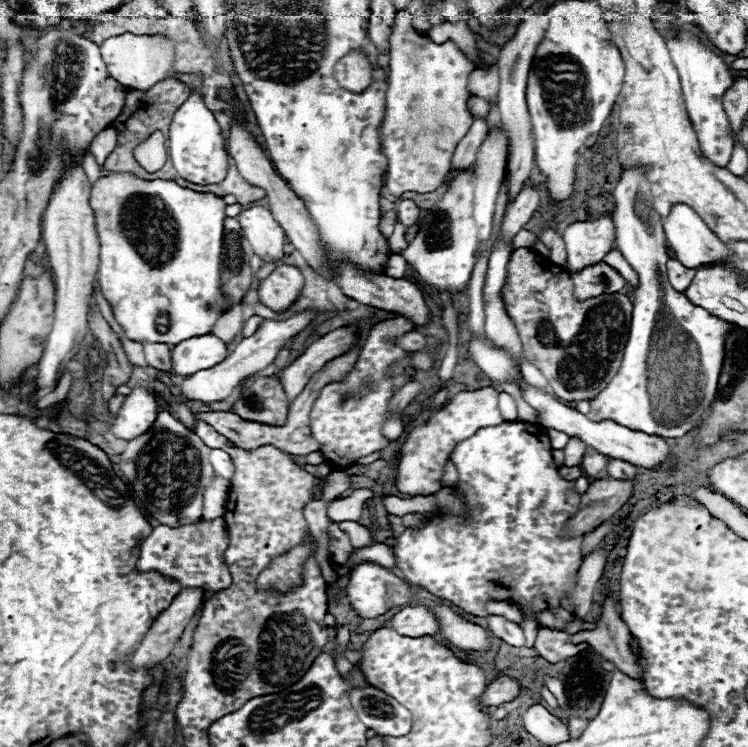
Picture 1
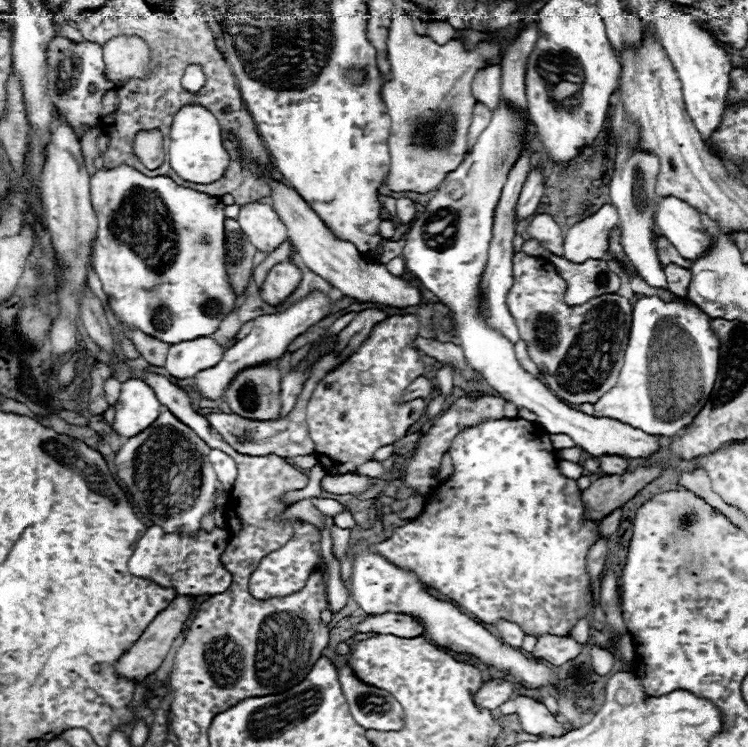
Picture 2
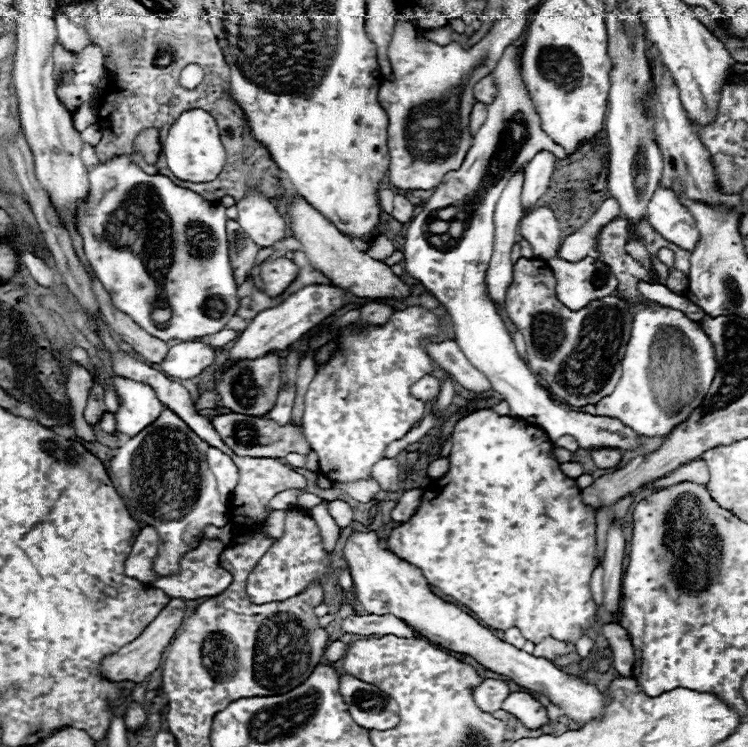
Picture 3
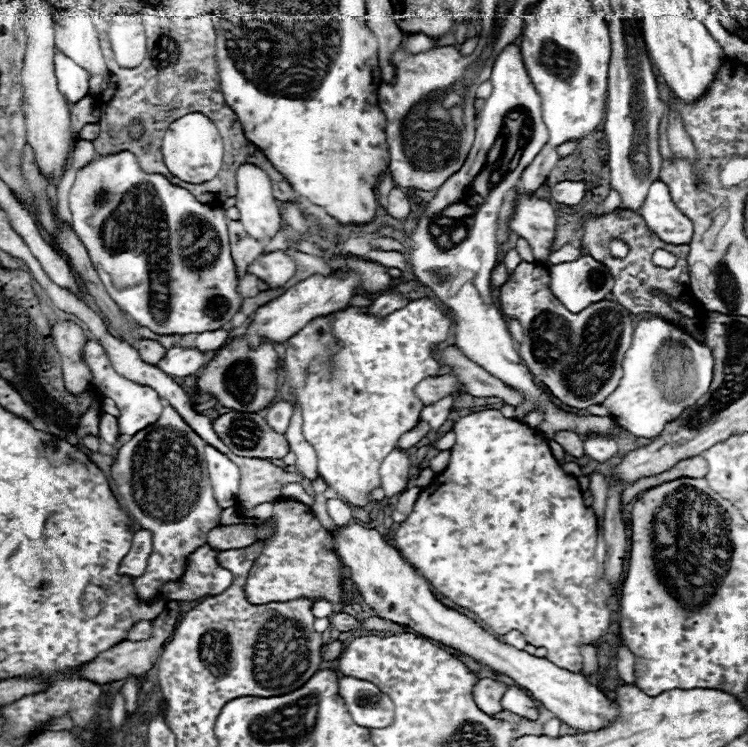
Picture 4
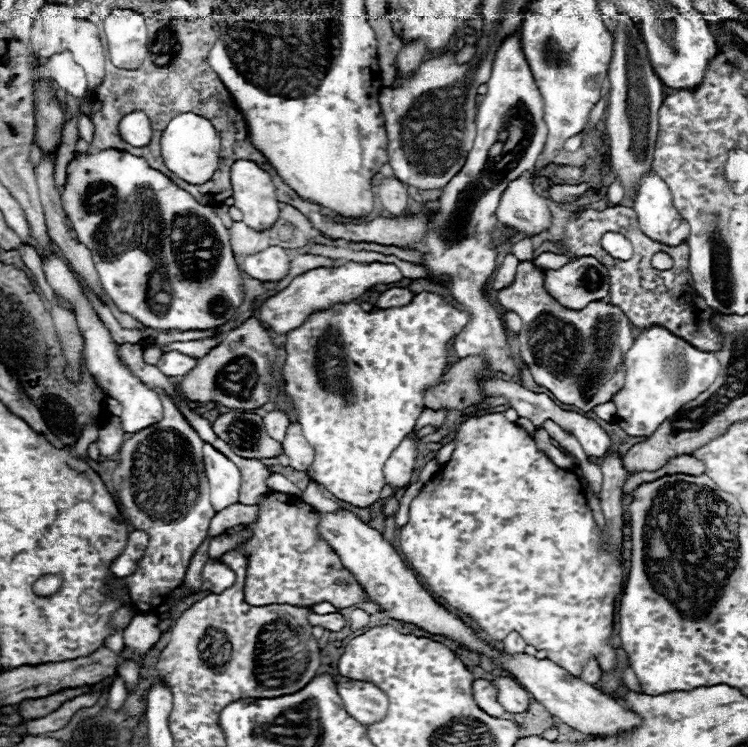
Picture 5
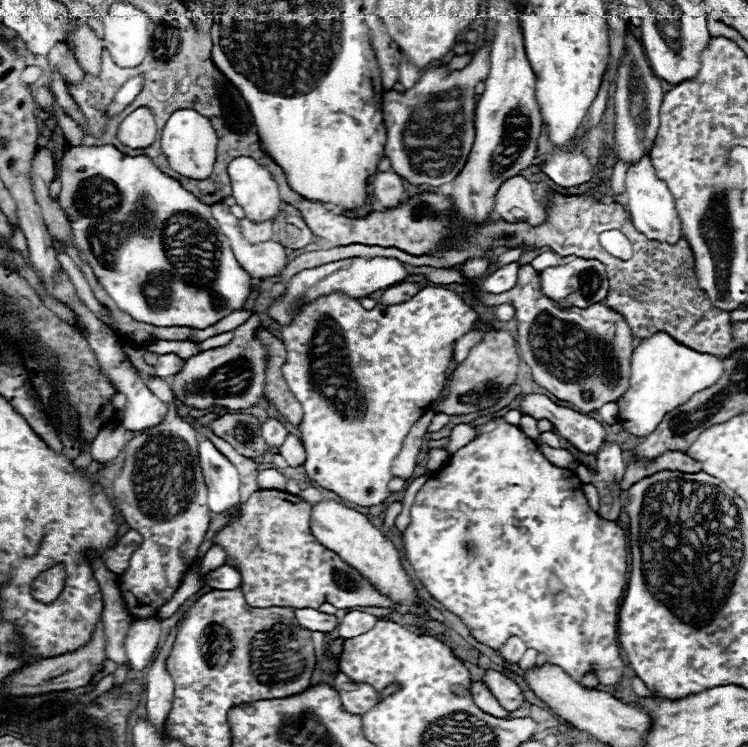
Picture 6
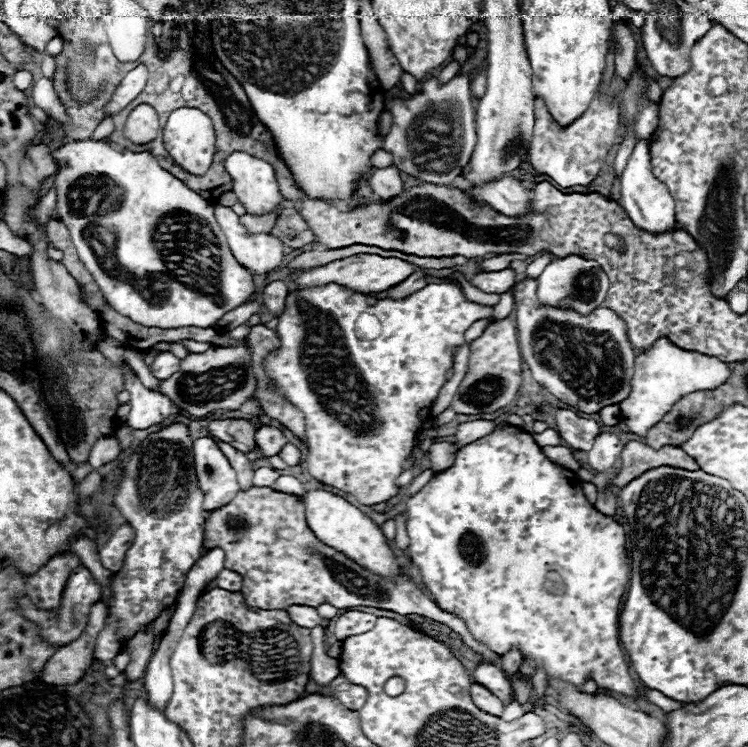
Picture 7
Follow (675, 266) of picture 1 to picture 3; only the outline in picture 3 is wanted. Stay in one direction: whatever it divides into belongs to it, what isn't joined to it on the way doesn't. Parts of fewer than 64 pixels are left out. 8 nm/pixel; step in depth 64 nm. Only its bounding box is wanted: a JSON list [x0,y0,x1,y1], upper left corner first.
[666,266,688,294]

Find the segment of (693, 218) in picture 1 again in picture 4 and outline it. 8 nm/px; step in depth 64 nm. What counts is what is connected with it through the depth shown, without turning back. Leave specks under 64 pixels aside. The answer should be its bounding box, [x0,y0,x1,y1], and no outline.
[638,180,692,244]

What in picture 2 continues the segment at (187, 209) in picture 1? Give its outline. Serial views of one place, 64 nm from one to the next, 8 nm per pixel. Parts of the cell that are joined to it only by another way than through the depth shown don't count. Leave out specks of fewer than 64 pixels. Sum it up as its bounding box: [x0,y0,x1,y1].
[90,164,236,344]

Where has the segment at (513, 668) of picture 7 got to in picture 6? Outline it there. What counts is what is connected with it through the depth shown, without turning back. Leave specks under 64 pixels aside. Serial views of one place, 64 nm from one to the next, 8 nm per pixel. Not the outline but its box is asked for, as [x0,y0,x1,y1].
[502,636,526,664]

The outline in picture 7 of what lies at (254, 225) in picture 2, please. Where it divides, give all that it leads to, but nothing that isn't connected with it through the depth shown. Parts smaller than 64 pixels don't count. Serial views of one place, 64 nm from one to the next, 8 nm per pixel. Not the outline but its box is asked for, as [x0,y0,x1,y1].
[224,152,282,214]

